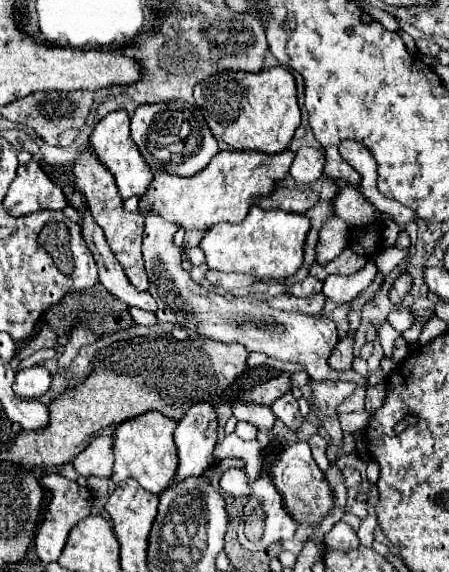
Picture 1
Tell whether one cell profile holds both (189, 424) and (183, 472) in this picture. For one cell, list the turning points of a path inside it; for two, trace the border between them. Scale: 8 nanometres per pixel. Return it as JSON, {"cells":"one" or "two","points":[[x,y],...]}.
{"cells":"one","points":[[185,448]]}

